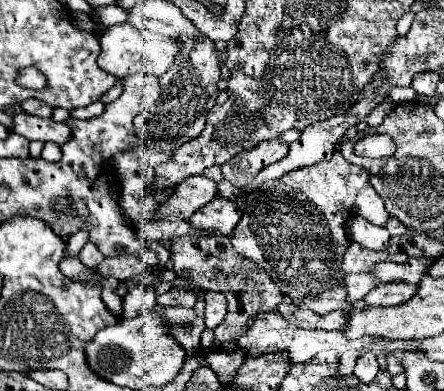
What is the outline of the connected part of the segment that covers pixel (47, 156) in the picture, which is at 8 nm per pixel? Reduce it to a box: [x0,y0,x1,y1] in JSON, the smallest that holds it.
[41,142,61,162]

